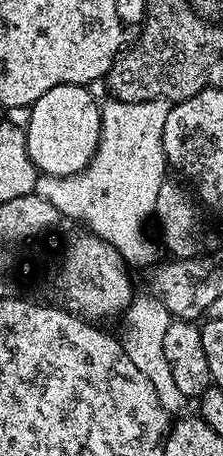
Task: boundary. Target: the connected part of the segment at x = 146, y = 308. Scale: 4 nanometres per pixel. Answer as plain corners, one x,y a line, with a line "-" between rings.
136,296
121,314
123,350
125,355
129,355
129,359
137,366
137,371
141,371
141,375
145,375
145,379
149,379
153,391
157,391
157,399
161,399
161,407
164,411
168,415
179,415
186,410
183,408
189,405
189,398
181,395
177,382
173,380
173,371
169,371
169,362
165,359
165,335
169,331
173,318
165,307
165,303
161,303
158,297
146,296

